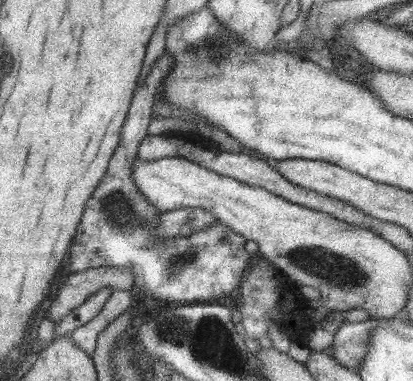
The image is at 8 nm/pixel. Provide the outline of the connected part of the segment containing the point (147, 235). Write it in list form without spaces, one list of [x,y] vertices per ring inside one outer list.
[[[164,53],[151,66],[143,84],[136,88],[129,113],[125,118],[120,144],[109,161],[108,171],[99,186],[95,188],[93,197],[87,200],[81,222],[71,240],[69,266],[72,273],[85,272],[101,266],[117,269],[129,268],[133,273],[133,283],[139,286],[146,295],[152,295],[153,298],[159,300],[168,300],[176,305],[195,302],[195,300],[197,302],[215,300],[230,295],[243,281],[245,268],[252,264],[253,254],[245,249],[246,239],[219,220],[213,226],[193,232],[188,237],[169,238],[169,240],[161,238],[159,236],[159,215],[161,213],[156,212],[139,187],[133,183],[133,177],[131,177],[133,160],[138,156],[140,143],[148,136],[156,95],[160,92],[160,87],[166,77],[172,72],[173,66],[173,59]]]

